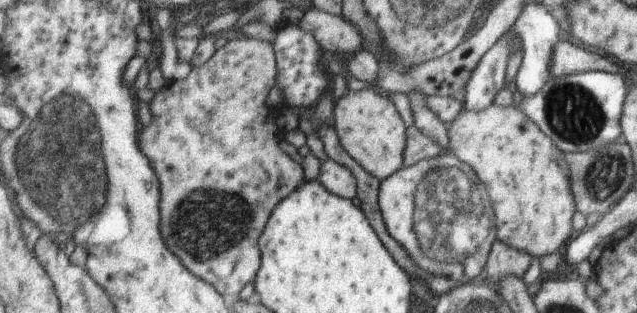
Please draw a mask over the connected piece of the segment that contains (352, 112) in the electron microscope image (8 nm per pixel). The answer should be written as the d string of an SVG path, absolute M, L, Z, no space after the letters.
M374 87L346 91L332 110L335 129L344 150L378 179L386 180L404 167L408 145L408 127L391 98L380 95Z

